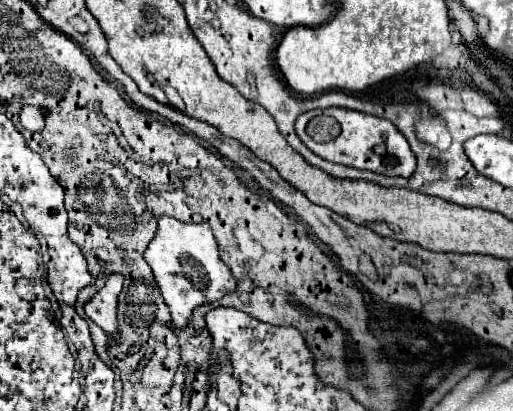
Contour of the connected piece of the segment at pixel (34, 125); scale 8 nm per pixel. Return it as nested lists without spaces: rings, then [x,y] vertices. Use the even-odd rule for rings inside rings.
[[[23,106],[19,112],[21,126],[29,132],[41,132],[45,128],[45,114],[37,106]]]

